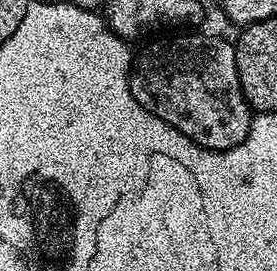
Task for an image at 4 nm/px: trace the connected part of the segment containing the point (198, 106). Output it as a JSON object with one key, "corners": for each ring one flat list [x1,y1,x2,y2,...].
{"corners":[[189,31,186,37,173,37,170,41,153,41,138,57,136,54,135,60,132,62,129,70,129,90,131,91,131,95,135,95,135,99,144,109,152,109,155,115,159,115,161,121,171,123,171,127,175,127,187,139,194,141,196,145,202,145,203,148,210,151,222,151,241,144,242,137,249,135,251,110,247,102,245,102,245,96,241,90,241,84,239,83,237,51,234,42,232,40,224,41,221,37,208,37,205,33,197,32,201,31]]}

